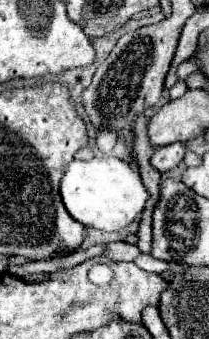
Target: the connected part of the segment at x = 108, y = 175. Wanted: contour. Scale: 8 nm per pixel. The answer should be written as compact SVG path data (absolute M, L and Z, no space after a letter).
M94 157L90 161L70 161L60 183L60 193L68 213L82 225L100 231L120 231L130 225L146 207L146 191L138 169L118 157Z

